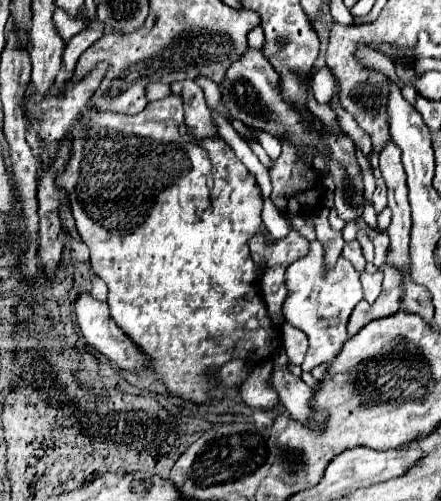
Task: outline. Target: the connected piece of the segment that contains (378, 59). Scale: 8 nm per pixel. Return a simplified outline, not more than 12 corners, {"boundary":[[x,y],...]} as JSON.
{"boundary":[[361,46],[356,58],[397,82],[395,65],[385,55]]}

